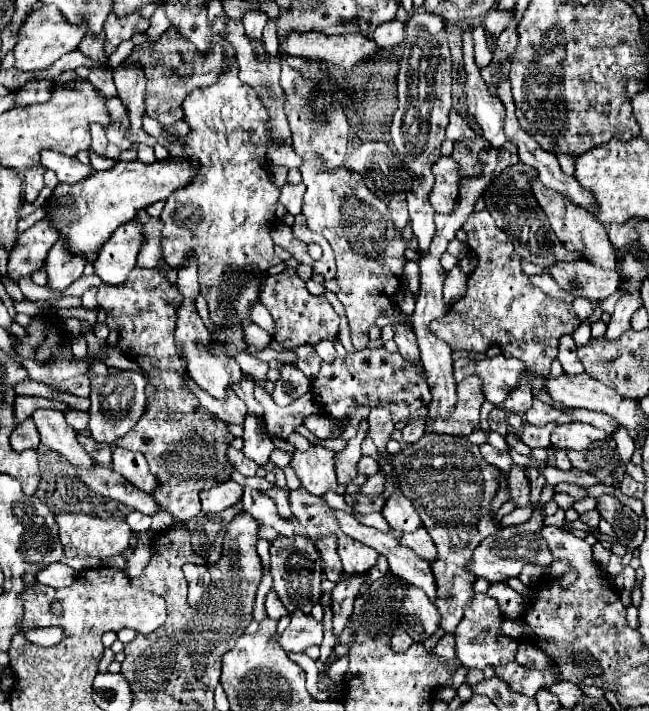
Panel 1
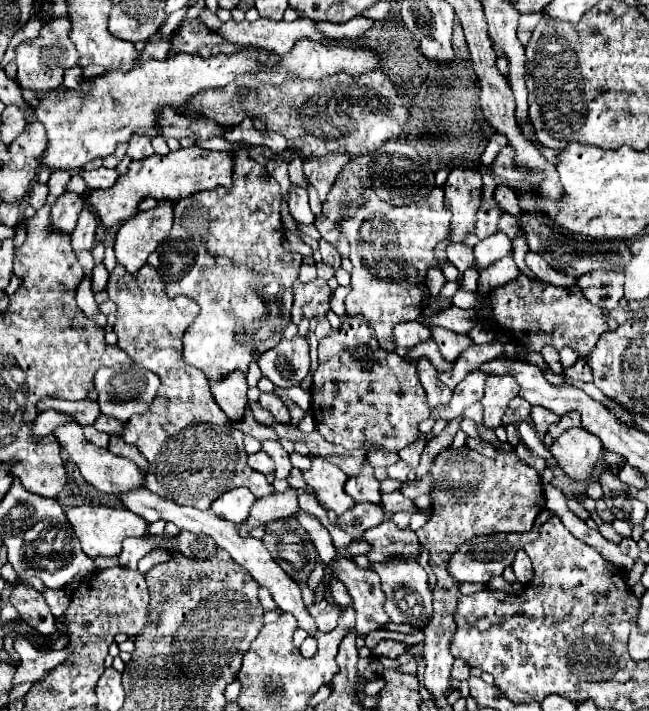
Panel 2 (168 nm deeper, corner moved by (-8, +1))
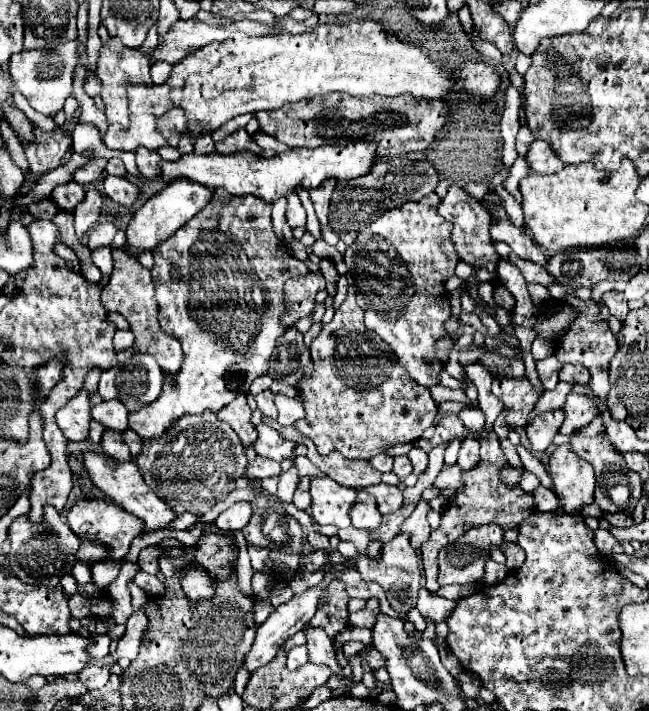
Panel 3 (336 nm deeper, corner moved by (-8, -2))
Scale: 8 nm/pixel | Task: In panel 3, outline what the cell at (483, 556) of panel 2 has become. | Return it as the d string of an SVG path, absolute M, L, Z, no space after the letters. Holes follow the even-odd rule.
M482 525L466 531L452 545L438 553L440 585L470 585L484 577L484 563L490 559L490 545L500 545L500 527Z

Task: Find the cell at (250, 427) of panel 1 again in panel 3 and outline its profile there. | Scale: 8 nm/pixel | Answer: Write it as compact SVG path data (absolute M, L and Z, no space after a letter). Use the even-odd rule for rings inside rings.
M296 467L288 469L286 473L282 473L280 475L280 483L278 483L278 499L286 501L286 503L292 503L292 497L294 497L294 491L298 487L298 481L300 481L300 477L298 477L298 469Z

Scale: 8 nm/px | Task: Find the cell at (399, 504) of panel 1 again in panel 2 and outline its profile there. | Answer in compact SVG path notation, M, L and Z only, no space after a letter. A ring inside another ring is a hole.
M398 490L390 492L390 494L382 494L382 508L388 514L394 514L394 512L412 512L412 514L416 514L418 512L418 506L410 498L402 496Z

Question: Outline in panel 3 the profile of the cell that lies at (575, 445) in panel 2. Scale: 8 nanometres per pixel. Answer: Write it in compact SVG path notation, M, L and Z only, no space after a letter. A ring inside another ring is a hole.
M558 445L550 455L550 477L552 491L566 513L580 515L586 505L594 503L596 481L592 465L580 459L570 445Z

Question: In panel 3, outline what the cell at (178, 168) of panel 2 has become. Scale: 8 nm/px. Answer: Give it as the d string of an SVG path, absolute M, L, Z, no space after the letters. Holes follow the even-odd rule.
M346 143L346 145L322 145L318 149L288 149L270 159L258 157L252 151L238 151L232 155L182 155L178 161L162 161L162 177L170 183L178 177L192 179L208 189L226 189L232 195L254 195L268 203L304 187L316 189L326 179L354 179L366 175L376 161L376 143Z

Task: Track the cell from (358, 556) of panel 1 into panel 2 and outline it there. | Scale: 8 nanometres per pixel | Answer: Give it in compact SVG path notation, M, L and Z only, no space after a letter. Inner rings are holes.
M382 522L382 524L366 530L362 538L366 544L370 544L370 552L366 556L372 564L382 564L394 556L415 556L414 550L420 548L418 538L410 528L398 530L394 524L388 524L388 522ZM406 542L410 542L410 544L402 548L396 546L396 544L406 544Z

